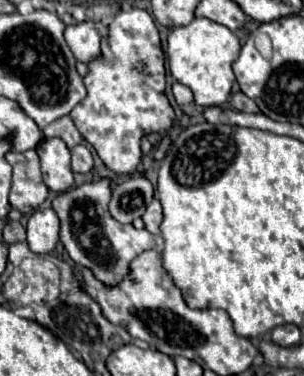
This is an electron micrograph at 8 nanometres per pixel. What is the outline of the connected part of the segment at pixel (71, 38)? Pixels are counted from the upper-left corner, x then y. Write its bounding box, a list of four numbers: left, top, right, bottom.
[65,22,107,62]

